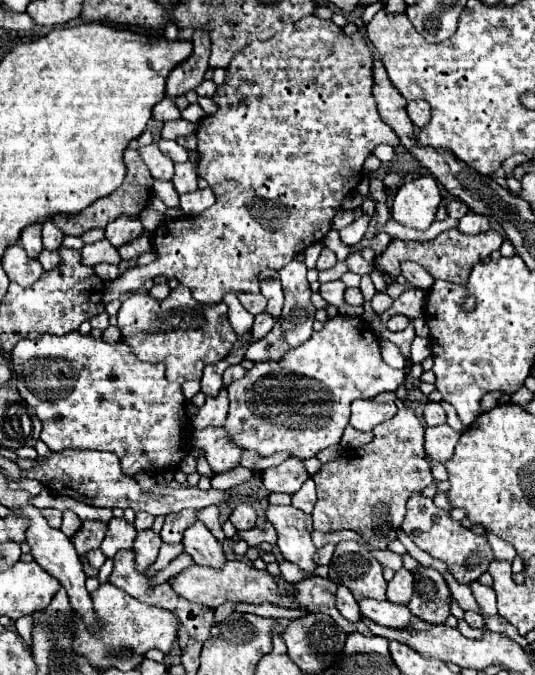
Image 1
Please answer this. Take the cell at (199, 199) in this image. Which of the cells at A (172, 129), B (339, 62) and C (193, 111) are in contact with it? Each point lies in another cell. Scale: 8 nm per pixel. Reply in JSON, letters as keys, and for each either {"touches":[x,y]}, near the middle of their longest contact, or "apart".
{"A":"apart","B":{"touches":[207,208]},"C":"apart"}

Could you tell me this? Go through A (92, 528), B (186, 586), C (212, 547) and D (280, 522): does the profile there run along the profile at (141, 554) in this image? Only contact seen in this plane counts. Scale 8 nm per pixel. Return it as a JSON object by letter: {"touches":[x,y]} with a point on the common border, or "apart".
{"A":"apart","B":"apart","C":"apart","D":"apart"}

